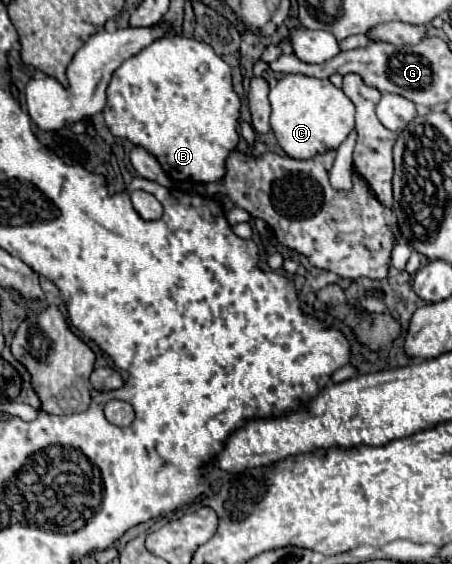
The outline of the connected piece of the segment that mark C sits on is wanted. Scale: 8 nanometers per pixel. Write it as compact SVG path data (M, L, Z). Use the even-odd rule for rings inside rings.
M285 75L271 89L269 101L273 107L271 129L281 149L291 159L311 159L313 155L321 153L321 147L323 151L339 149L339 145L355 129L353 103L329 79L317 79L307 75Z

